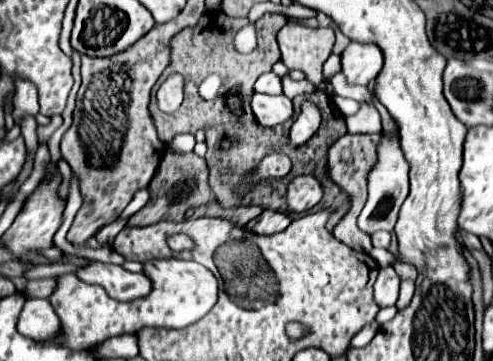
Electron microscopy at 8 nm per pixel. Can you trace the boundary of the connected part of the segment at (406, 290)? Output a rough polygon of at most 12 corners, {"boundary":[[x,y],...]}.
{"boundary":[[404,279],[396,307],[404,309],[414,295],[414,279]]}

